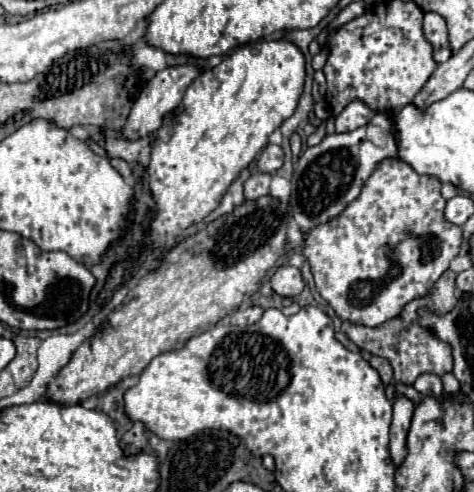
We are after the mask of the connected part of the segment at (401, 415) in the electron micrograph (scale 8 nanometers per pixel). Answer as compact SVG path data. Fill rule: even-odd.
M397 394L393 400L393 422L391 422L391 458L395 464L401 464L405 458L405 440L407 440L407 430L411 426L411 416L413 416L415 404L405 398L403 394Z

